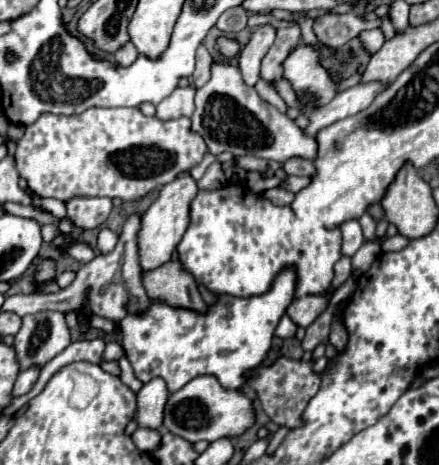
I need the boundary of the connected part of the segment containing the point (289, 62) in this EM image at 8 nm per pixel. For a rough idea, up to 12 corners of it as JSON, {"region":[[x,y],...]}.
{"region":[[294,47],[282,77],[304,107],[332,101],[338,83],[318,49]]}

